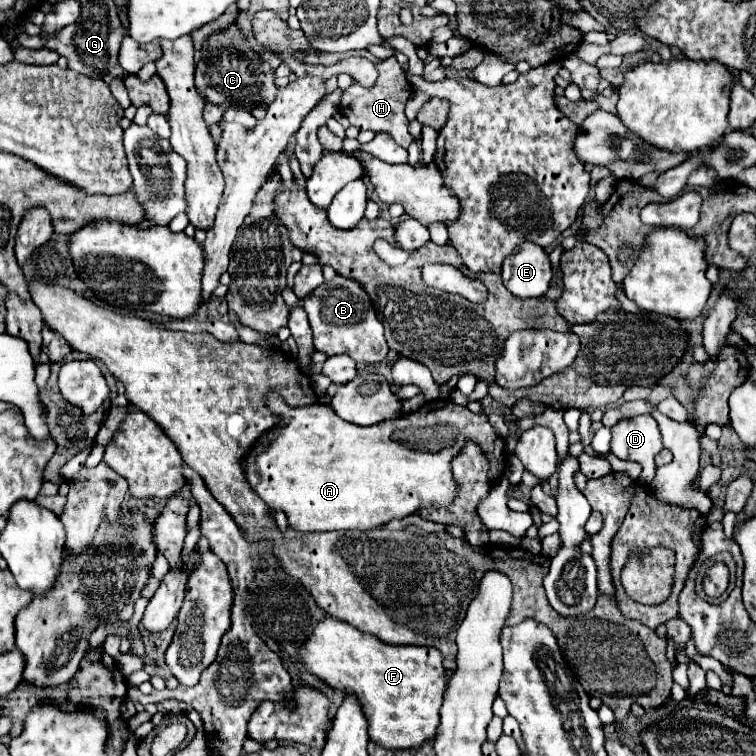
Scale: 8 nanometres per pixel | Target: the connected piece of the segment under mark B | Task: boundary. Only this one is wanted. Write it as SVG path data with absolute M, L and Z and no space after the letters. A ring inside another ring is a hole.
M336 275L332 281L322 283L316 287L304 301L304 311L308 313L310 327L314 331L314 347L316 351L332 355L348 355L354 361L364 361L376 365L386 359L388 345L384 339L384 329L376 319L376 311L364 289L354 281Z

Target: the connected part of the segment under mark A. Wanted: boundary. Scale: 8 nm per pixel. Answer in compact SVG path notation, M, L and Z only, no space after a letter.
M278 393L266 395L266 405L282 421L246 455L244 469L252 489L276 511L282 509L294 531L340 531L340 529L374 529L392 519L402 519L420 509L448 507L456 499L458 485L452 477L450 461L464 449L464 443L476 441L492 465L488 479L498 481L506 471L504 439L496 435L486 415L474 415L468 407L460 407L450 399L426 401L418 411L400 419L384 421L374 427L360 427L340 419L330 405L308 405L292 409Z

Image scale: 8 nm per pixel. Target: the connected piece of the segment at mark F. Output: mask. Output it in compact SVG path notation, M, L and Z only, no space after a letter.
M324 617L302 643L298 661L328 687L342 695L356 693L360 697L368 717L370 741L384 749L418 749L424 741L434 739L446 689L446 673L438 649L388 645L336 617Z

